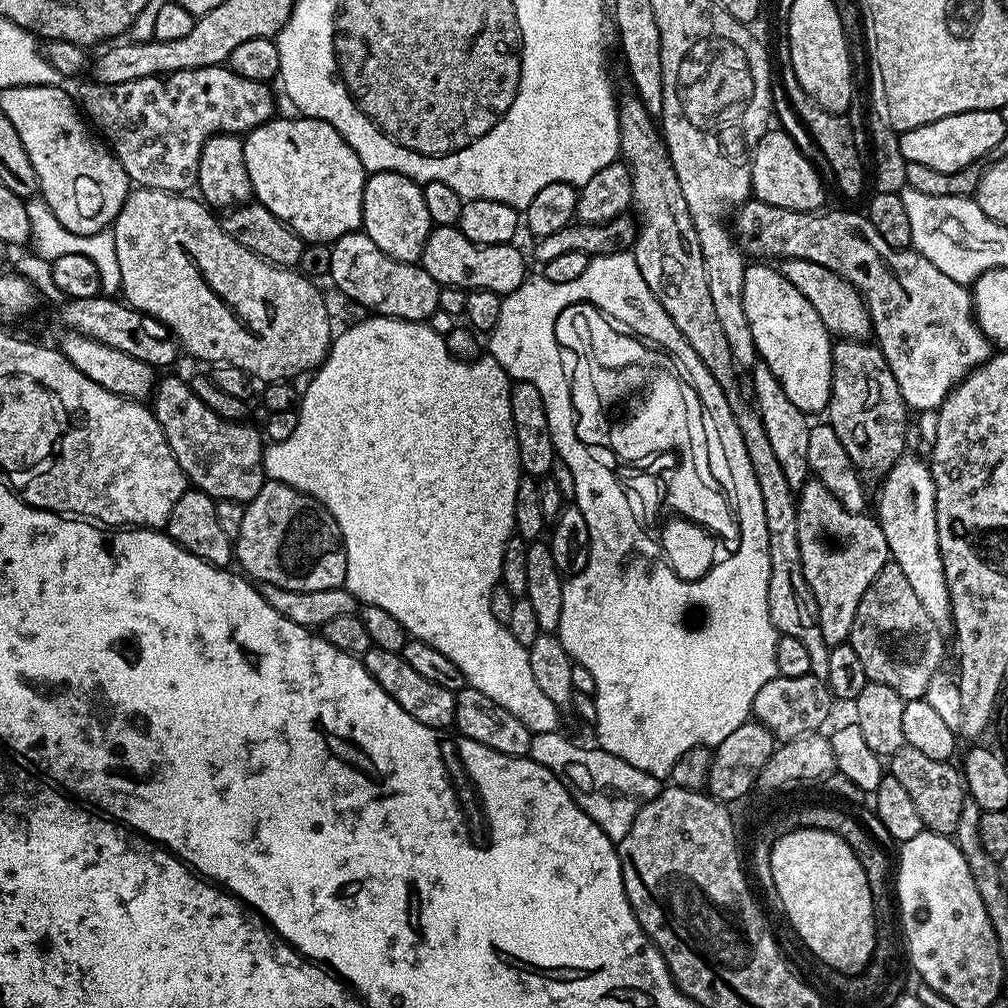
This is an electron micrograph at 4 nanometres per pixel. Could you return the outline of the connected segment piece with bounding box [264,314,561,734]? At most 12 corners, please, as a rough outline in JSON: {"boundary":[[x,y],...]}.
{"boundary":[[431,323],[337,335],[264,475],[326,506],[344,587],[532,733],[490,611],[513,381]]}

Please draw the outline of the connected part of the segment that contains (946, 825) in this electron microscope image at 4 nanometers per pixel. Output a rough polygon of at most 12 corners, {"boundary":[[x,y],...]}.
{"boundary":[[910,747],[890,774],[910,794],[925,829],[955,833],[966,799],[955,763]]}

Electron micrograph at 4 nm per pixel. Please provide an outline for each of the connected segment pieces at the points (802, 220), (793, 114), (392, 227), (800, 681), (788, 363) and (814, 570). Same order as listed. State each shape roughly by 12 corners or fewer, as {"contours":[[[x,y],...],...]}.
{"contours":[[[749,198],[748,258],[806,258],[862,294],[909,409],[994,348],[972,293],[856,212]],[[788,34],[767,50],[779,127],[844,196],[863,197],[849,117],[802,90]],[[373,172],[362,230],[386,254],[419,261],[433,230],[424,189]],[[817,676],[752,693],[755,723],[783,742],[819,733],[834,697]],[[749,263],[756,355],[790,402],[823,413],[833,337],[779,270]],[[815,478],[796,509],[822,638],[843,644],[889,563],[875,515]]]}

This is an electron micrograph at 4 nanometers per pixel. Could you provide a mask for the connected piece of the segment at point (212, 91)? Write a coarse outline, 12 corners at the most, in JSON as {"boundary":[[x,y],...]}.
{"boundary":[[227,66],[121,84],[78,104],[133,185],[196,188],[202,146],[277,115]]}

